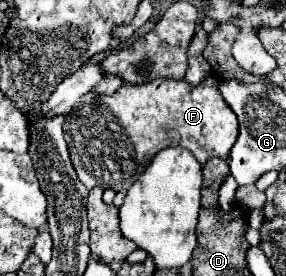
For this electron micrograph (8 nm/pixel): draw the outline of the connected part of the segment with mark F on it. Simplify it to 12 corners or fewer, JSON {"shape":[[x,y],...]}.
{"shape":[[216,77],[84,95],[64,139],[86,189],[128,191],[176,137],[228,157]]}

